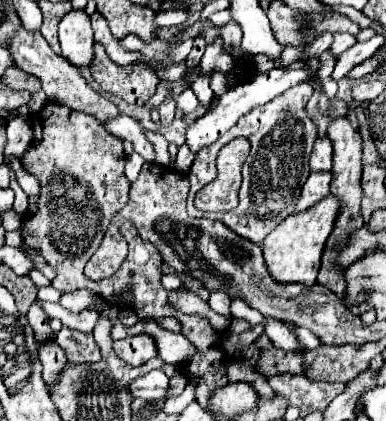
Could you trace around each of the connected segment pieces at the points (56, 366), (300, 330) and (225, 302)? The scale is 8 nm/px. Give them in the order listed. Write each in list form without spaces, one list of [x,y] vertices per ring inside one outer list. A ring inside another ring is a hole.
[[[53,338],[39,344],[39,360],[43,364],[43,380],[47,384],[55,382],[57,374],[63,370],[63,364],[67,362],[67,358],[63,356],[63,348],[59,348],[59,344],[55,344]]]
[[[296,327],[292,332],[297,336],[300,343],[305,345],[308,350],[313,350],[321,346],[321,341],[310,330],[303,327]]]
[[[215,292],[215,294],[211,294],[211,296],[209,296],[209,306],[211,306],[217,314],[225,316],[227,320],[231,320],[231,312],[229,312],[229,296],[227,296],[225,292]]]

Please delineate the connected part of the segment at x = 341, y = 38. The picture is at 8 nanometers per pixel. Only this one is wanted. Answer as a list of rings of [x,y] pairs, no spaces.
[[[333,34],[333,44],[331,44],[329,52],[331,52],[335,58],[339,58],[339,56],[341,56],[345,50],[349,50],[355,42],[357,42],[357,40],[355,40],[355,36],[351,36],[351,34]]]

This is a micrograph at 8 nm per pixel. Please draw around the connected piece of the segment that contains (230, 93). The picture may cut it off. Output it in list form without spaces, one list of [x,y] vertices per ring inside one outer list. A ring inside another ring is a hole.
[[[317,56],[313,58],[307,58],[307,60],[297,60],[293,64],[289,64],[287,68],[273,68],[269,72],[263,72],[263,74],[255,74],[251,76],[249,80],[241,80],[237,86],[229,88],[221,100],[219,100],[219,106],[215,110],[209,110],[203,118],[199,118],[195,124],[191,124],[187,128],[187,146],[191,148],[193,154],[199,154],[201,148],[213,144],[217,138],[221,138],[243,114],[247,114],[251,108],[257,108],[261,104],[267,104],[269,100],[273,100],[275,96],[281,96],[287,88],[295,86],[295,84],[301,84],[301,82],[309,82],[311,76],[317,76],[321,68],[321,62]]]

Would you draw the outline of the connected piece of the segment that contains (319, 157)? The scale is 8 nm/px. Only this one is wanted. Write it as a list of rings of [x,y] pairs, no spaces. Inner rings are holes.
[[[317,138],[311,158],[309,158],[311,170],[331,170],[331,140]]]

